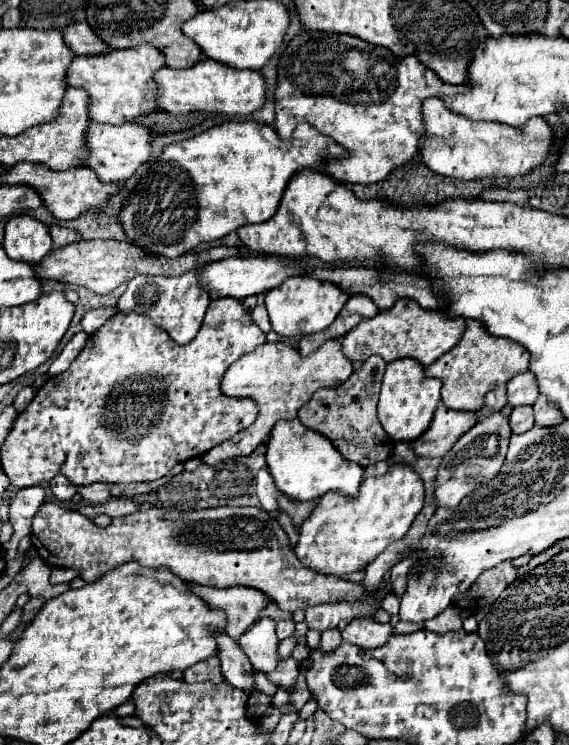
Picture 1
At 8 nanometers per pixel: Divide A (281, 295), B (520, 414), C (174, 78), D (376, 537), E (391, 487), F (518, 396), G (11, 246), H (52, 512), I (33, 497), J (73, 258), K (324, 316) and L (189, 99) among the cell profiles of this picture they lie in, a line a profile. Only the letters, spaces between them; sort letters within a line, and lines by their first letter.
A K
B
C L
D E
F
G
H
I
J

